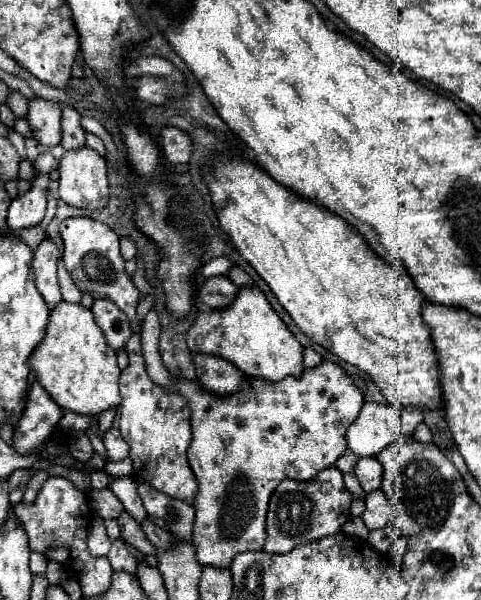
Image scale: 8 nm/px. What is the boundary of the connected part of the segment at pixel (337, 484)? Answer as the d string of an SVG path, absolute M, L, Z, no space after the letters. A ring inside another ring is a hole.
M334 466L318 472L312 480L282 480L270 498L264 550L284 554L298 544L340 532L340 526L350 518L350 504L352 494L344 486L342 472Z

